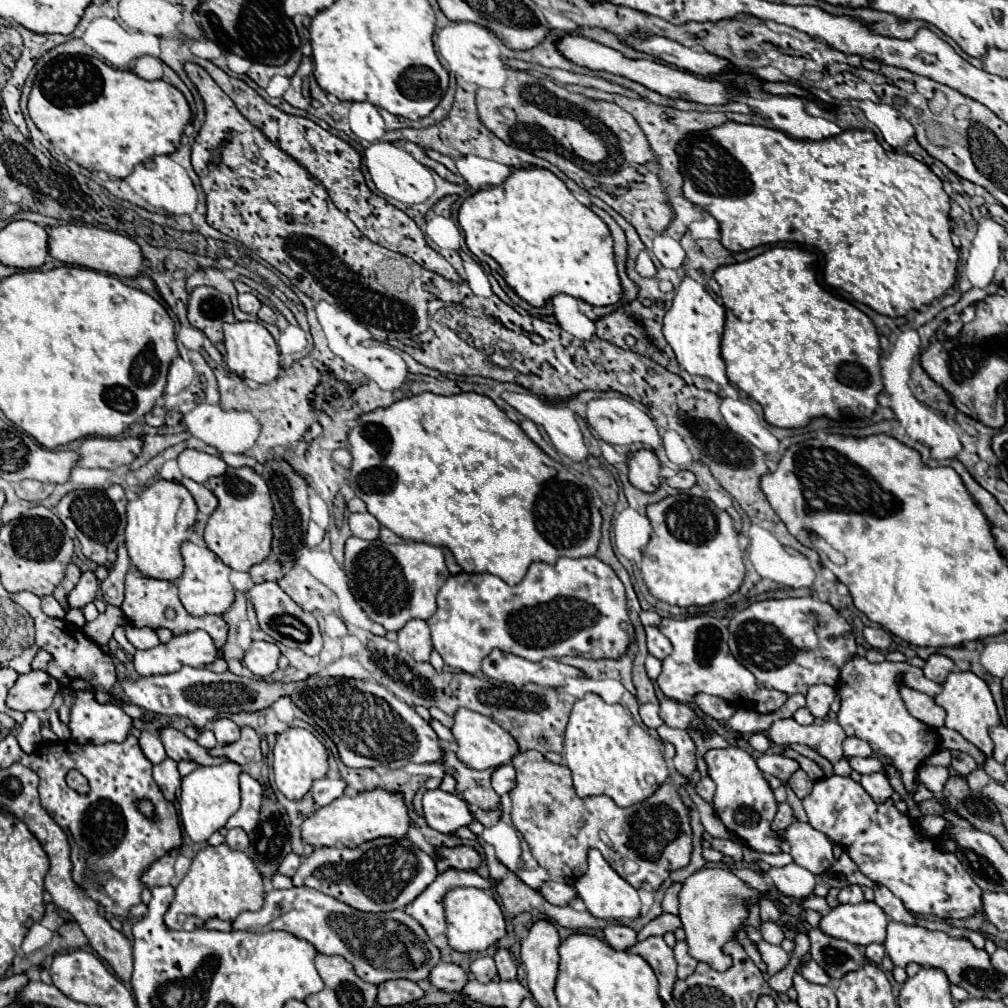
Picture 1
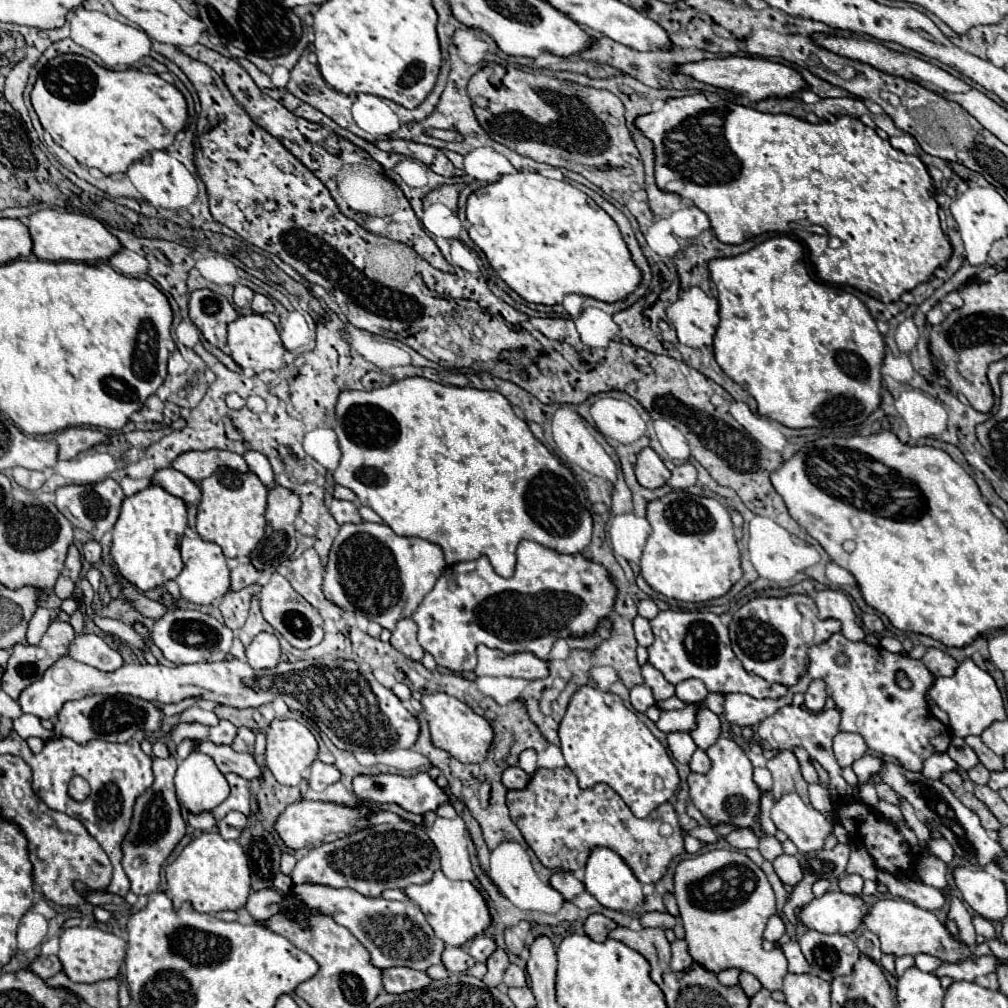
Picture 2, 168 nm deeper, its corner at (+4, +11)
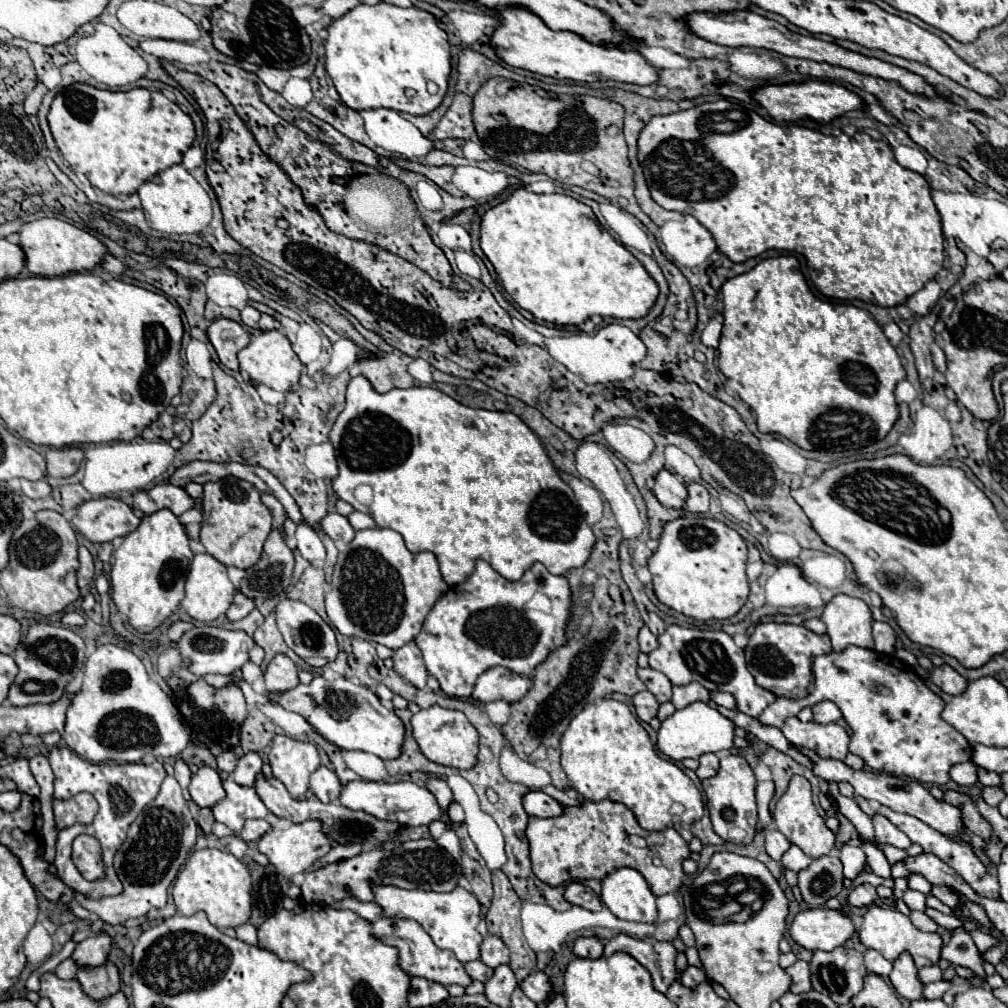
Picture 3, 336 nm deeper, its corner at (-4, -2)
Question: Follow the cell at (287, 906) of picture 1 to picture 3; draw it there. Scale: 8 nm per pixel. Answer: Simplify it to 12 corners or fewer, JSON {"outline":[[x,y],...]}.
{"outline":[[378,918],[372,934],[398,948],[410,976],[468,986],[454,952],[436,948],[416,920]]}

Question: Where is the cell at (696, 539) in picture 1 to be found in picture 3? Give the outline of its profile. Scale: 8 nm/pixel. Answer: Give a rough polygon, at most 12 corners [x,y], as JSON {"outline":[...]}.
{"outline":[[716,518],[666,522],[656,598],[726,620],[750,592],[744,538]]}

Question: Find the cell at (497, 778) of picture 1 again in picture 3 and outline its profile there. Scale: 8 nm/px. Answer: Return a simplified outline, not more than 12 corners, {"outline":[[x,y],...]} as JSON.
{"outline":[[530,790],[522,798],[530,816],[560,816],[562,804],[542,790]]}

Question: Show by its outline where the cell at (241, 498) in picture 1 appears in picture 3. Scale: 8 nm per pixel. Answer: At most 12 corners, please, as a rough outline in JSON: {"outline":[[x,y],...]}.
{"outline":[[234,476],[204,484],[200,542],[250,568],[272,512]]}

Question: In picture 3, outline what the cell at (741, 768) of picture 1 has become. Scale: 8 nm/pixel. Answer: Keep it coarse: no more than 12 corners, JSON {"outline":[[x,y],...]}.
{"outline":[[742,756],[702,780],[714,832],[756,834],[756,776]]}

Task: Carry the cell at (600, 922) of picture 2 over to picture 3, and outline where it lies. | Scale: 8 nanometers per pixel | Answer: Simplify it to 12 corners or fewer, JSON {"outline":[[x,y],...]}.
{"outline":[[598,936],[578,938],[574,954],[582,958],[600,958],[604,946]]}

